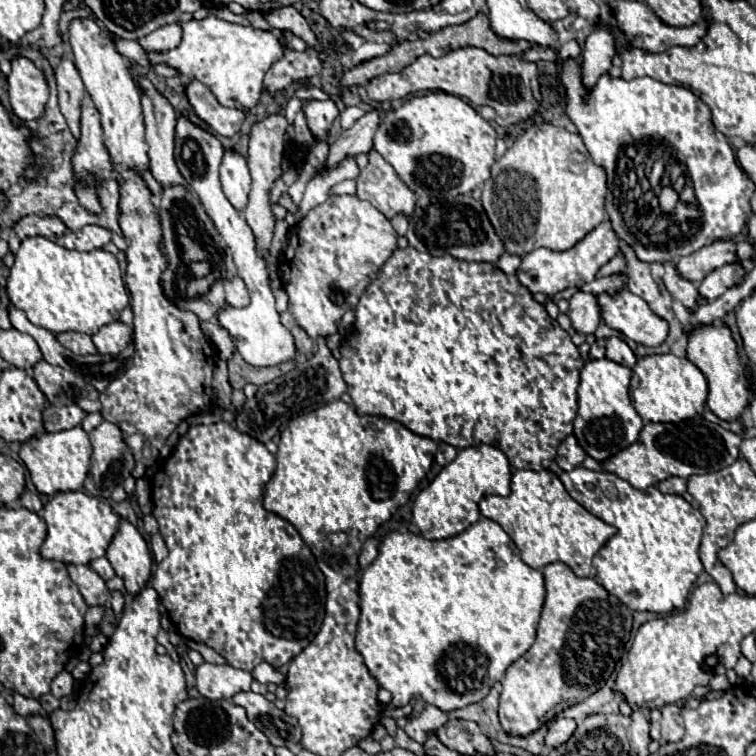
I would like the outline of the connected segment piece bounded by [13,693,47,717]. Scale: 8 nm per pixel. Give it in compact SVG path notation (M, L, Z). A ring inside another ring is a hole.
M13 693L13 699L15 699L15 711L17 711L19 715L23 715L23 717L27 717L27 715L31 715L31 713L47 715L47 713L43 711L43 707L39 705L37 699L23 697L23 695L19 695L19 693Z

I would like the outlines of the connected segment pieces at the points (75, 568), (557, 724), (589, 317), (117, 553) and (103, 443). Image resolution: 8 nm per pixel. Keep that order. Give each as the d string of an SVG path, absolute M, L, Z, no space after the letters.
M69 565L69 575L79 585L79 591L89 607L105 605L109 589L105 587L105 581L89 565Z
M557 717L549 723L549 731L545 735L545 745L549 747L559 747L563 745L575 731L577 723L573 719L565 719L565 717Z
M577 291L571 297L571 307L569 307L569 319L575 327L577 333L581 335L589 335L595 333L599 321L601 321L601 309L597 303L597 297L593 293L585 293L585 291Z
M121 517L119 531L107 547L107 559L113 565L115 573L125 581L129 593L139 593L151 577L151 553L143 535Z
M103 421L89 433L89 439L93 445L93 465L85 479L85 489L99 499L109 499L111 491L129 477L135 461L115 423Z

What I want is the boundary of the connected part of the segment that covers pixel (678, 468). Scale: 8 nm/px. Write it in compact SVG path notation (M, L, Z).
M695 415L693 419L681 423L645 423L639 433L639 439L627 449L615 453L615 457L601 461L601 467L625 479L631 487L645 491L647 487L657 485L659 481L673 475L691 477L697 473L725 469L727 465L737 461L741 441L743 437L735 435L729 429L723 429L717 423L703 419L701 415Z

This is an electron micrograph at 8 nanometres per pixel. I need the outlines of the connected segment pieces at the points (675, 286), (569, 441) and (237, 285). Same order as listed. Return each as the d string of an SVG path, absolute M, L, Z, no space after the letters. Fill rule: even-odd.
M665 261L663 265L665 265L663 283L665 283L667 291L669 291L675 299L679 299L687 309L695 309L695 307L697 307L695 301L697 301L697 297L699 297L699 291L697 291L697 287L695 287L695 283L679 277L673 261Z
M569 435L557 448L556 463L559 467L566 472L573 470L576 466L583 463L585 453L581 449L581 445L577 443L577 439L573 435Z
M233 277L233 279L225 281L225 301L231 307L245 307L249 303L247 287L241 277Z

